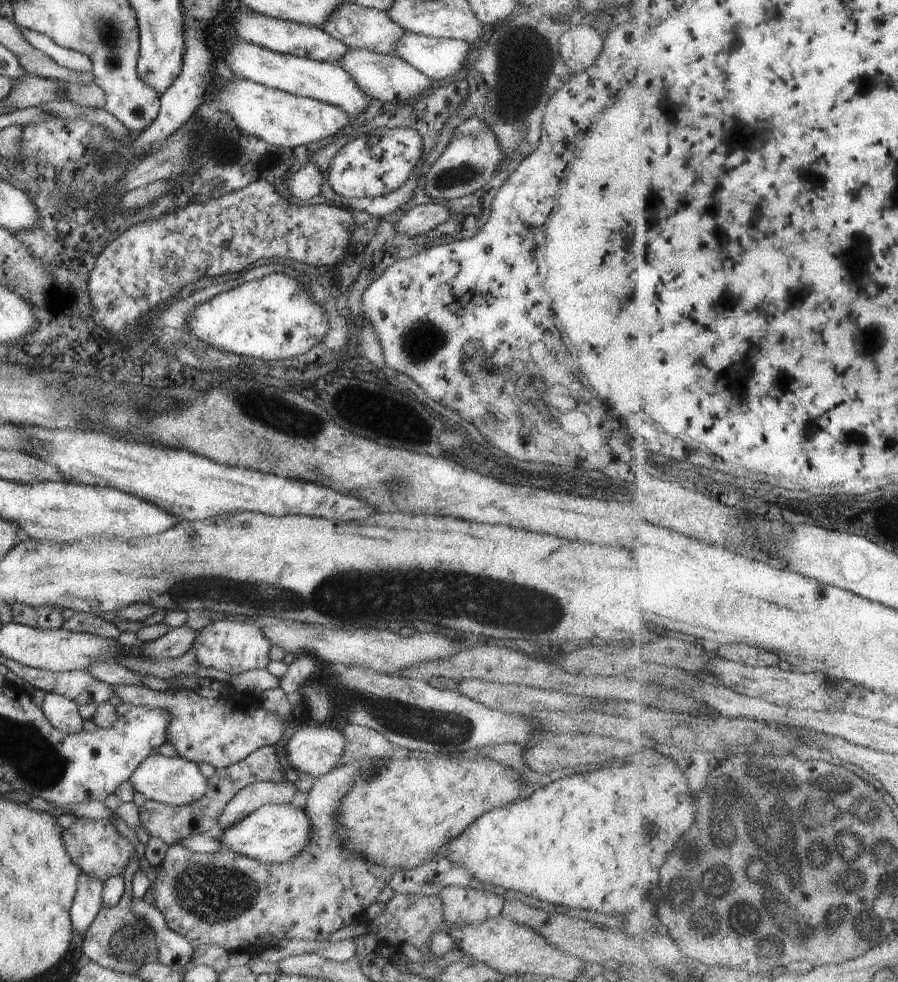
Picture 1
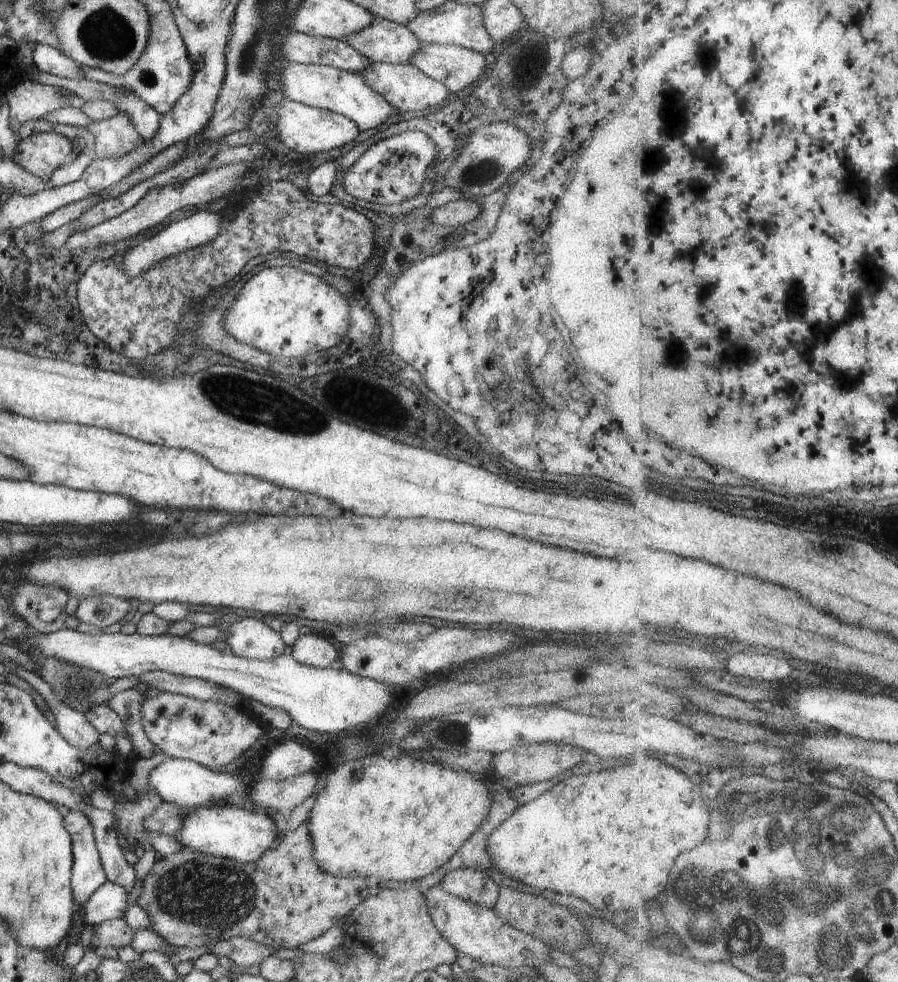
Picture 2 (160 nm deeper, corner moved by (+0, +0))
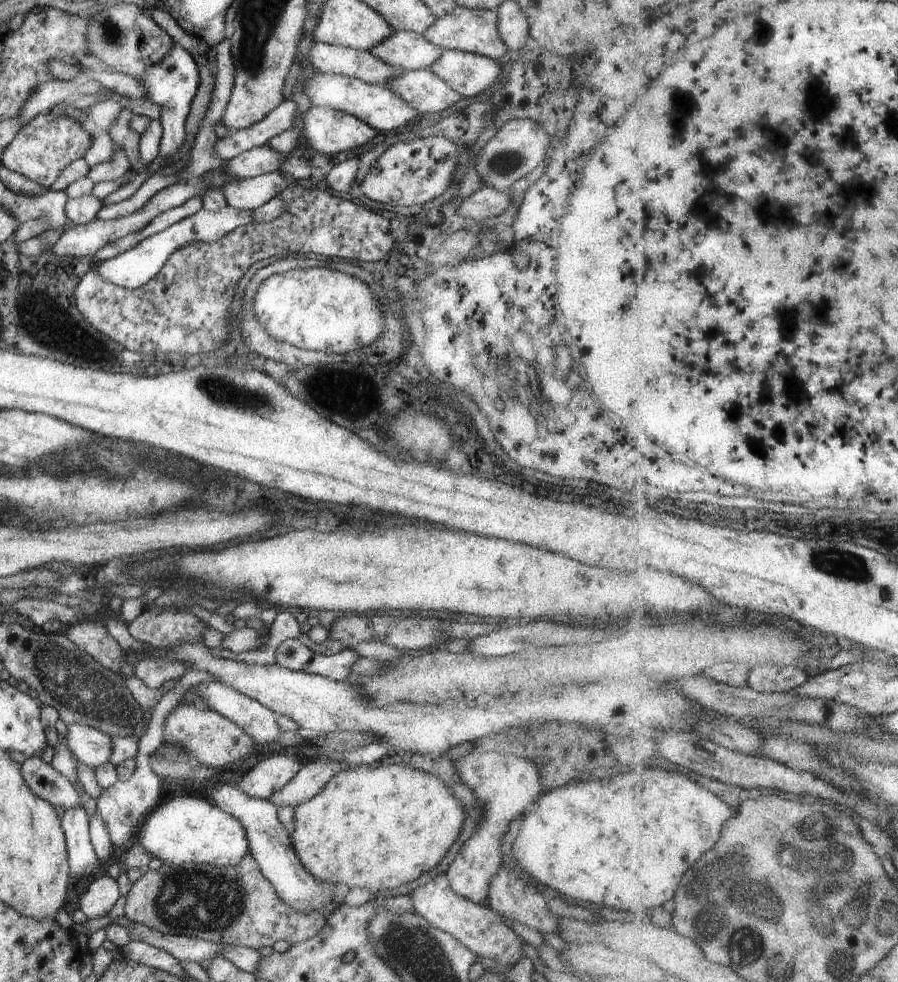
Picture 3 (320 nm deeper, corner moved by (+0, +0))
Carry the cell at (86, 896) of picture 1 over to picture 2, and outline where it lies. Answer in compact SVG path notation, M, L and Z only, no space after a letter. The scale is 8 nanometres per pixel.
M78 811L67 812L63 827L69 834L73 856L70 888L72 900L85 906L89 896L106 881L100 857L94 844L91 822Z

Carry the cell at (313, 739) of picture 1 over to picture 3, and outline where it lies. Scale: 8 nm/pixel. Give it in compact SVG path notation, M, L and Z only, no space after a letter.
M278 751L268 754L261 762L255 764L237 784L241 792L247 792L247 796L267 799L272 791L285 786L299 771L301 764L295 756L286 755Z

